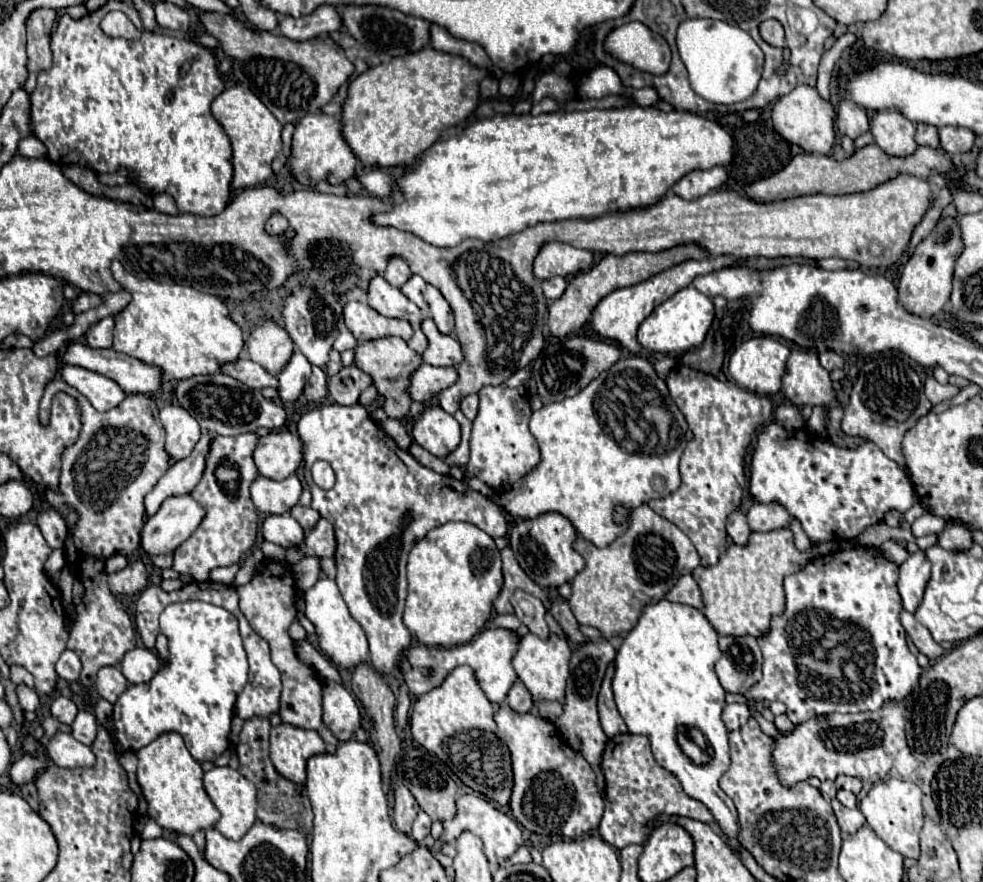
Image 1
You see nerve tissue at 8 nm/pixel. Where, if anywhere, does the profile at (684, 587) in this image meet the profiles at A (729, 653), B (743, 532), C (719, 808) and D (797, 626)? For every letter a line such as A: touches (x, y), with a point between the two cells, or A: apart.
A: apart
B: apart
C: touches (683, 604)
D: apart

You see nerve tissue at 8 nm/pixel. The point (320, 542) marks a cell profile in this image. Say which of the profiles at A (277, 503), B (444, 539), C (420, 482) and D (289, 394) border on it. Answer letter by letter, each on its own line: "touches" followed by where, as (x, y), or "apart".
A: apart
B: apart
C: touches (334, 533)
D: apart

